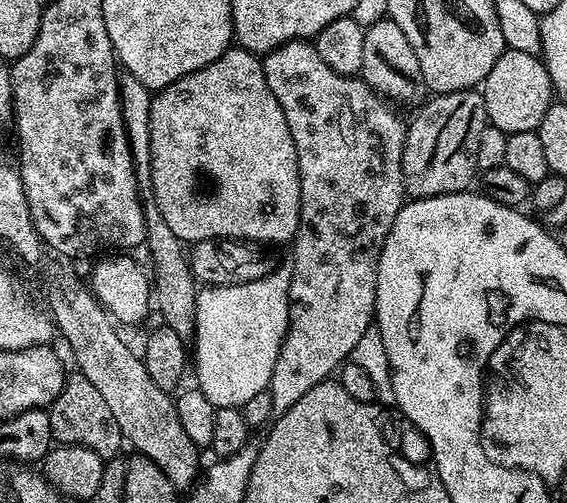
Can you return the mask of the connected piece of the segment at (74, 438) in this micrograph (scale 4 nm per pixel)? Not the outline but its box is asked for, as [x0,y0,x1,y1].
[49,374,125,462]

